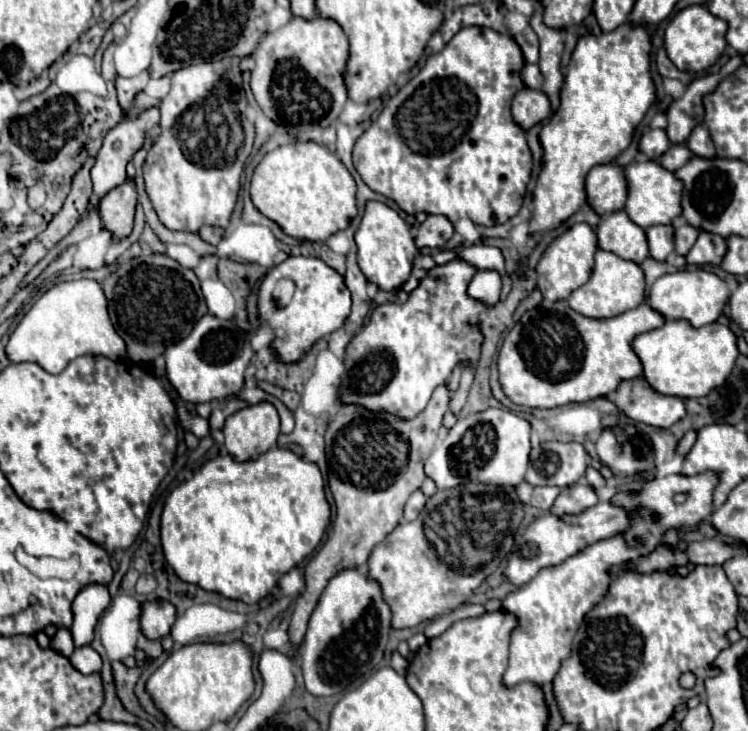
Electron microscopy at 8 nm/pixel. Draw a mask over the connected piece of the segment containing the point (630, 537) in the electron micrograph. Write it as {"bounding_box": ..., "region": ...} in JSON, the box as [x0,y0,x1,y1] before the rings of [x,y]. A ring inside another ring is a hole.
{"bounding_box":[502,472,718,688],"region":[[[704,472],[698,476],[672,474],[644,482],[642,492],[618,492],[610,502],[616,506],[626,506],[634,512],[630,530],[588,546],[582,554],[568,558],[562,566],[540,570],[532,582],[508,594],[502,608],[516,618],[516,628],[512,630],[510,664],[504,672],[502,684],[512,688],[520,682],[534,682],[538,686],[552,682],[562,658],[570,656],[570,638],[574,638],[574,630],[582,624],[586,610],[590,610],[594,602],[600,602],[602,594],[606,594],[606,586],[612,580],[606,578],[606,566],[610,566],[610,562],[630,562],[630,558],[638,558],[638,554],[648,554],[662,544],[660,536],[666,528],[690,528],[698,520],[706,520],[712,512],[712,490],[716,484],[718,474],[714,472]],[[680,492],[688,494],[684,504],[674,502],[674,496]],[[652,514],[660,514],[660,520],[650,522]]]}

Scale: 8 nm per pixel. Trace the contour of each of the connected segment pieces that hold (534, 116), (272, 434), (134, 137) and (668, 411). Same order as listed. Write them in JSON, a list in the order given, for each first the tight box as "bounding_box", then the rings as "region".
[{"bounding_box":[512,88,550,130],"region":[[[522,88],[512,100],[512,114],[524,130],[530,130],[550,114],[550,100],[542,90]]]},{"bounding_box":[224,402,280,460],"region":[[[258,402],[234,412],[224,428],[224,448],[238,460],[252,460],[276,446],[280,418],[272,402]]]},{"bounding_box":[90,108,160,200],"region":[[[150,108],[150,110],[142,112],[136,118],[124,118],[116,128],[112,128],[104,136],[104,144],[102,144],[100,152],[96,154],[96,164],[90,170],[92,192],[94,192],[96,200],[100,200],[112,188],[116,188],[116,186],[120,186],[124,182],[124,178],[126,178],[126,164],[130,162],[130,154],[134,154],[134,150],[138,150],[138,146],[142,146],[146,130],[154,130],[158,126],[158,120],[160,120],[160,112],[156,108]]]},{"bounding_box":[612,376,686,428],"region":[[[642,376],[622,382],[612,394],[612,402],[628,418],[658,428],[670,428],[686,414],[682,398],[656,392]]]}]

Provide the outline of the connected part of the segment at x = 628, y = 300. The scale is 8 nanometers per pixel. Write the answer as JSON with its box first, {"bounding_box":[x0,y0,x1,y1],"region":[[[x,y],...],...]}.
{"bounding_box":[568,250,646,318],"region":[[[598,250],[590,280],[570,294],[568,304],[572,310],[588,318],[614,318],[626,310],[636,308],[640,302],[644,302],[644,296],[646,296],[646,282],[642,268],[636,262],[618,258],[616,254],[610,254],[606,250]]]}

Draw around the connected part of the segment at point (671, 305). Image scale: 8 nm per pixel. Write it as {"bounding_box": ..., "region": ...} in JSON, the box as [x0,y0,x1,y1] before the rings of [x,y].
{"bounding_box":[648,268,730,328],"region":[[[696,268],[696,270],[680,270],[674,274],[660,276],[654,282],[648,300],[652,308],[662,312],[666,318],[678,318],[678,320],[684,318],[684,320],[690,320],[690,324],[698,328],[698,326],[712,324],[718,320],[718,316],[722,316],[724,308],[728,306],[728,296],[730,296],[728,284],[720,276],[708,270]]]}

